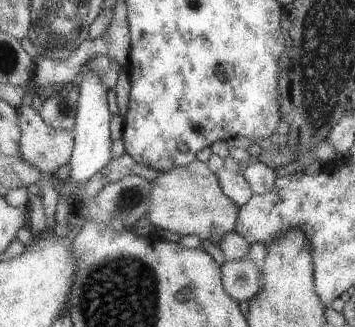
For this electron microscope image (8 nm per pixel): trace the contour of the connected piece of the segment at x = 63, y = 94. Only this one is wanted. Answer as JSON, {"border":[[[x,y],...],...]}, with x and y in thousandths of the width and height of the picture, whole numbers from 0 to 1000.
{"border":[[[206,245],[206,251],[180,266],[172,260],[166,272],[149,278],[121,309],[118,330],[107,346],[127,370],[127,379],[135,379],[152,394],[206,404],[225,291],[225,266],[217,260],[223,260],[220,245]]]}

